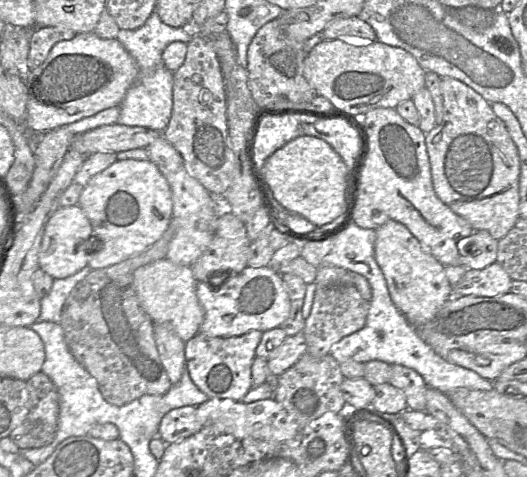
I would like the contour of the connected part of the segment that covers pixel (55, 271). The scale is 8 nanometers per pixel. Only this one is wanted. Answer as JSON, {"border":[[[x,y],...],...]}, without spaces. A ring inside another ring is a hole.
{"border":[[[79,205],[57,206],[45,223],[41,245],[38,253],[39,268],[54,279],[71,276],[88,265],[87,244],[98,245],[91,223]]]}

